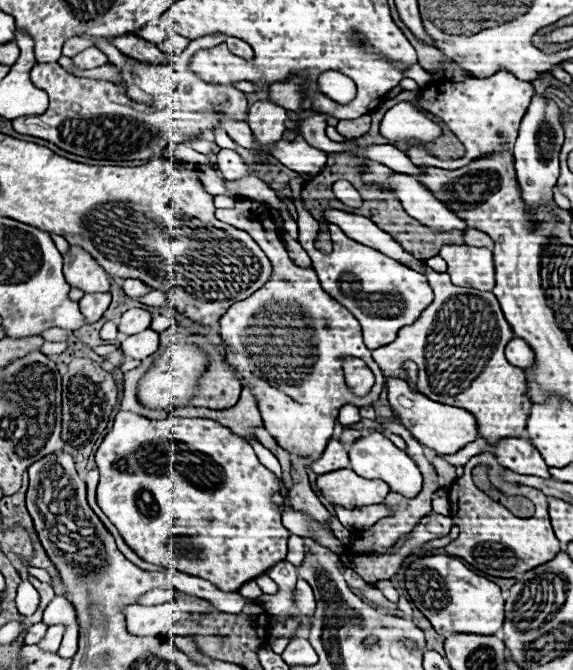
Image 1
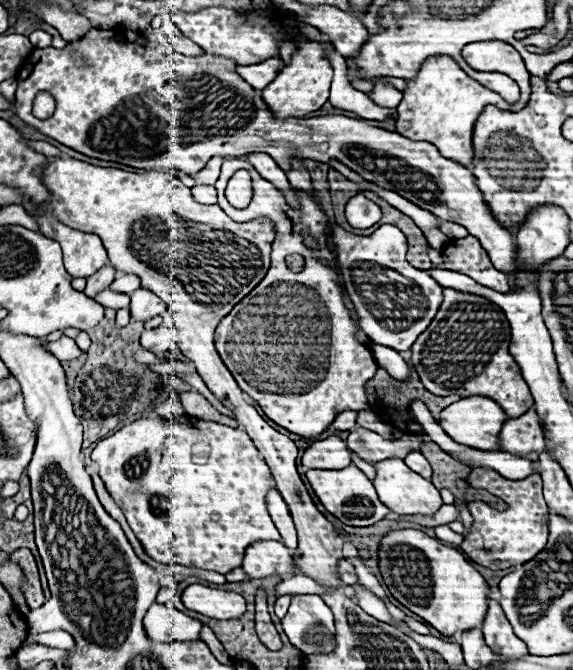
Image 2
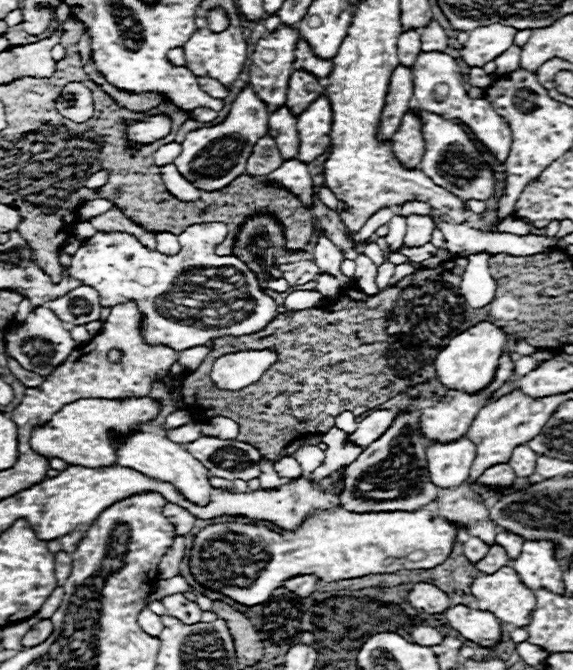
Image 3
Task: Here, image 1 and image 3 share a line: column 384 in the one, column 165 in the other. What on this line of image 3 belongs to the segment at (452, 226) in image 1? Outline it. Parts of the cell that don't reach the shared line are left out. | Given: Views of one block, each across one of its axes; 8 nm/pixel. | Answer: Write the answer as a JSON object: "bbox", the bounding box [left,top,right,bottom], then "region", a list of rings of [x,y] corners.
{"bbox":[162,164,202,202],"region":[[[174,164],[164,166],[162,178],[164,178],[166,190],[168,190],[174,198],[178,198],[178,200],[182,200],[182,202],[196,202],[196,200],[200,198],[200,194],[202,194],[202,190],[194,188],[188,180],[184,180],[184,178],[180,176],[180,172],[176,170]]]}

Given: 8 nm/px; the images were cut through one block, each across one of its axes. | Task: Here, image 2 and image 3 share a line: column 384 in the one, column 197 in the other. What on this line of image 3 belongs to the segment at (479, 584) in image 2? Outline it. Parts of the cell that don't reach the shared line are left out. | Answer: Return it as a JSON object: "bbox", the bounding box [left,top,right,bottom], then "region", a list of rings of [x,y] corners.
{"bbox":[190,510,458,606],"region":[[[322,510],[306,516],[306,520],[292,532],[274,532],[264,524],[240,524],[240,522],[222,522],[202,528],[192,544],[190,552],[190,574],[206,590],[222,592],[242,606],[258,606],[270,598],[270,594],[280,588],[288,578],[314,574],[318,580],[336,582],[350,580],[368,574],[392,574],[398,570],[416,570],[416,568],[436,568],[442,564],[454,548],[458,538],[458,528],[432,514],[430,510],[414,512],[370,512],[370,514],[352,514],[342,510]]]}

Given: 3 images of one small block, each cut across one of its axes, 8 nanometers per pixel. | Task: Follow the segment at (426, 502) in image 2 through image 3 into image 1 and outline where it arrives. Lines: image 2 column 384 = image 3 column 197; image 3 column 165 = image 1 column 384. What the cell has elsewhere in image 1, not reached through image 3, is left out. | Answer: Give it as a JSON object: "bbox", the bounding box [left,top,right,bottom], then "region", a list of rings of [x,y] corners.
{"bbox":[348,430,422,496],"region":[[[368,430],[368,434],[360,436],[356,442],[350,444],[348,448],[350,454],[350,468],[362,476],[362,478],[372,478],[372,480],[384,480],[392,492],[400,492],[404,496],[416,496],[416,492],[420,492],[422,488],[422,474],[416,466],[416,462],[400,448],[396,448],[386,436],[382,436],[380,432]]]}

